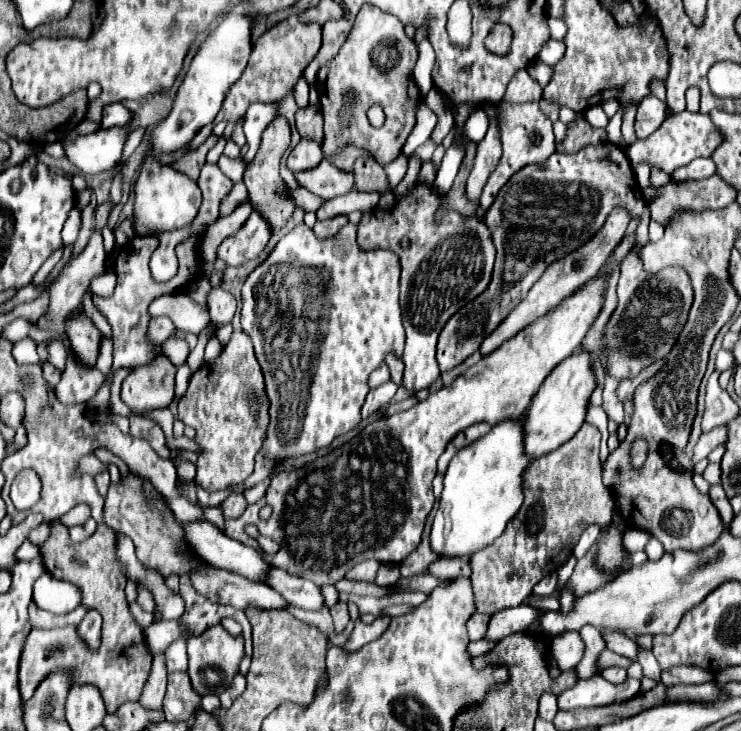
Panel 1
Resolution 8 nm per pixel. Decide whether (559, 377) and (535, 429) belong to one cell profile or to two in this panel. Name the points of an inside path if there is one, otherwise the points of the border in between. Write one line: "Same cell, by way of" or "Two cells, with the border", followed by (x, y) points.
Same cell, by way of (541, 418)

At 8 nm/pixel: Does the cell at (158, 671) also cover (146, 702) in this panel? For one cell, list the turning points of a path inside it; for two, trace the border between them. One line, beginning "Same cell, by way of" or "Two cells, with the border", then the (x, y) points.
Same cell, by way of (154, 687)

